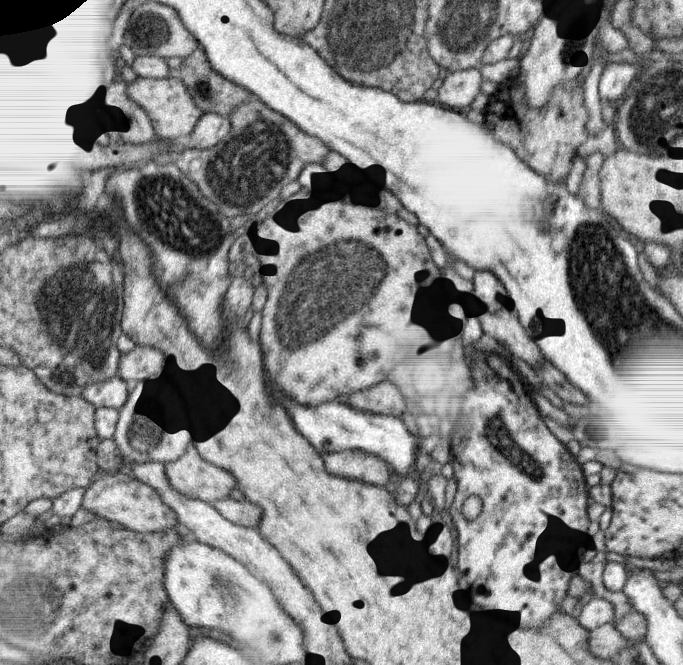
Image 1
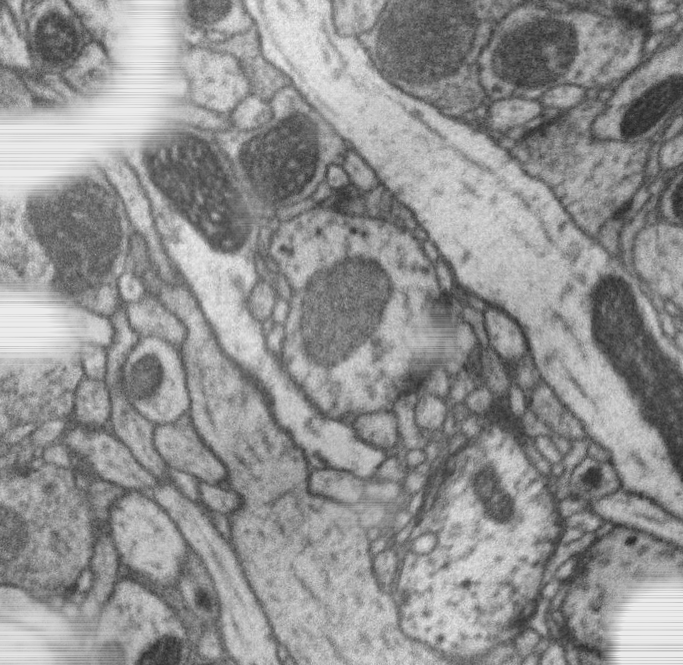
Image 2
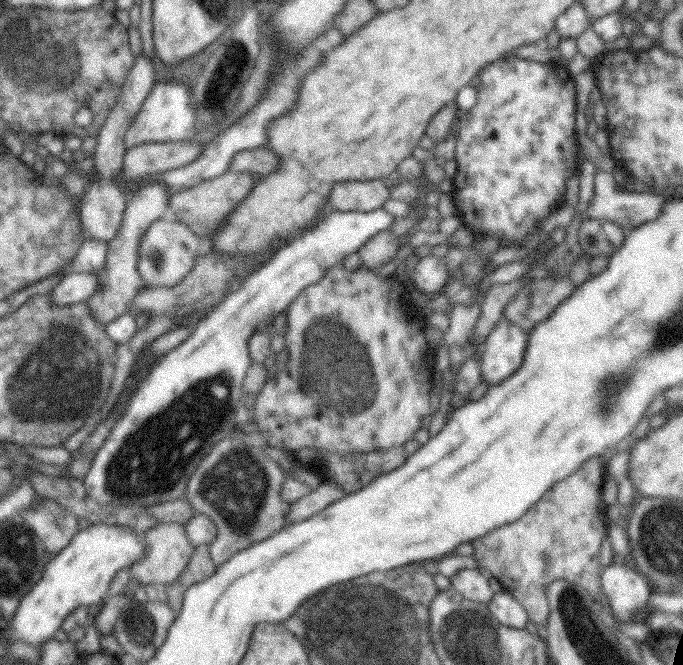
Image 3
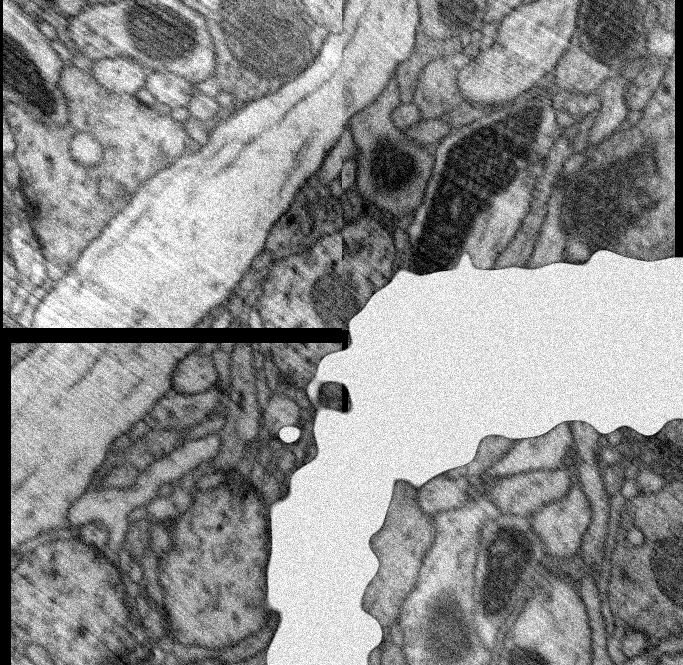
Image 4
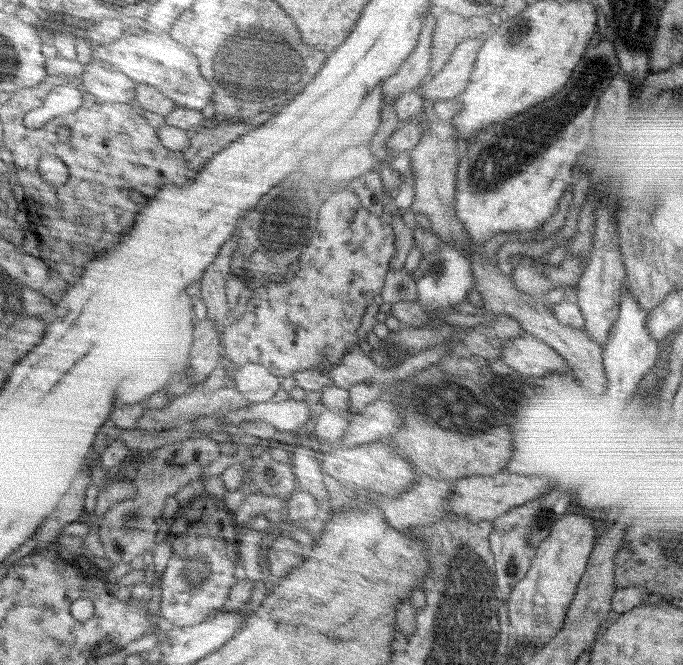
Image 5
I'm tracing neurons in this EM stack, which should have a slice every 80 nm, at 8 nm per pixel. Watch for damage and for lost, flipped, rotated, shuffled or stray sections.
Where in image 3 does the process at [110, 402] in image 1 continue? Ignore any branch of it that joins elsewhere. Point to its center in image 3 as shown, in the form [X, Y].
[75, 289]

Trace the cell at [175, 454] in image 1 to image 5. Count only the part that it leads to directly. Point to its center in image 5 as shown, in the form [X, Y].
[530, 357]

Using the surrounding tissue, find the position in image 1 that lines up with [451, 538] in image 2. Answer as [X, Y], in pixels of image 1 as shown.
[492, 500]

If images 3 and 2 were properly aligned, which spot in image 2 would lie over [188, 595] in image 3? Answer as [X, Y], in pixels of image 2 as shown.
[261, 48]

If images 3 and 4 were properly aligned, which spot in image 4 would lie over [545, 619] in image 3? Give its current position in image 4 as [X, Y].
[69, 80]

